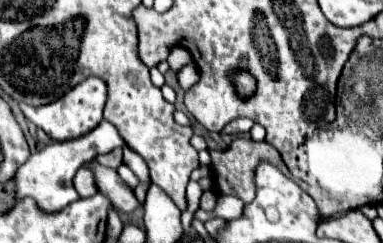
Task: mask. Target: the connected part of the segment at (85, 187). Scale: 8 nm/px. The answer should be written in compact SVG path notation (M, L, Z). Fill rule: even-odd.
M82 165L78 169L78 173L74 175L74 187L76 187L80 197L90 197L90 195L98 193L96 183L94 183L94 173L86 165Z

